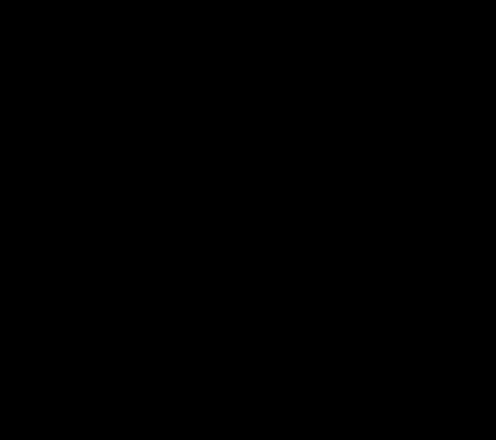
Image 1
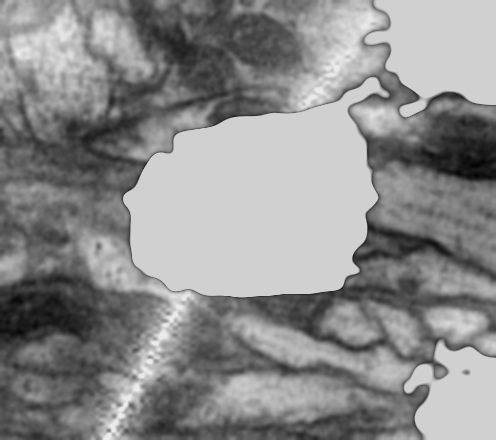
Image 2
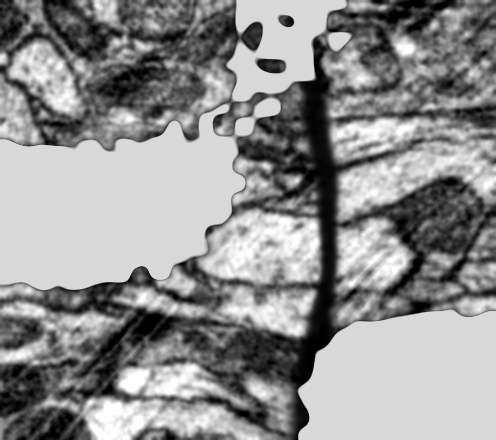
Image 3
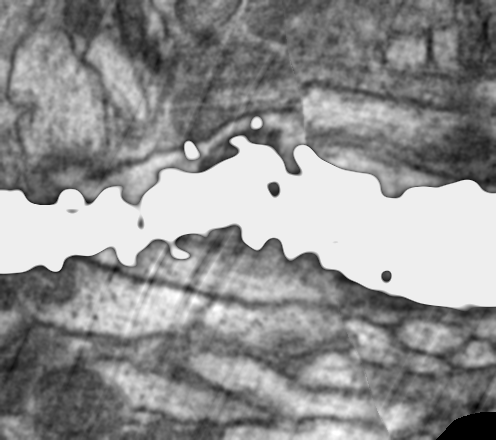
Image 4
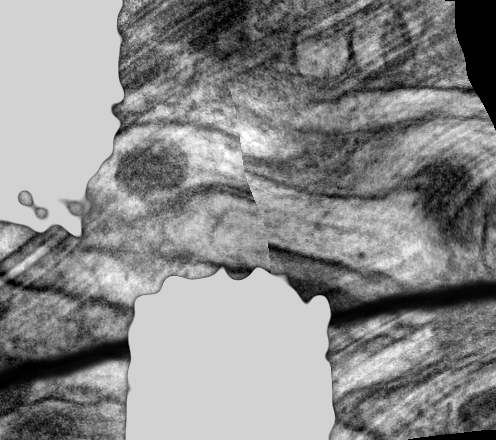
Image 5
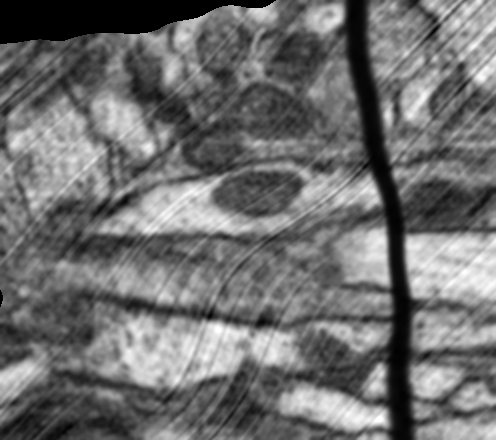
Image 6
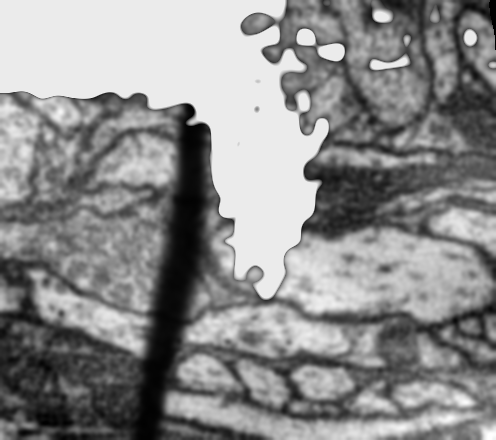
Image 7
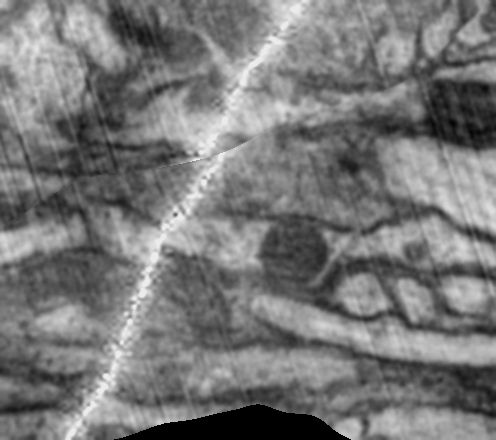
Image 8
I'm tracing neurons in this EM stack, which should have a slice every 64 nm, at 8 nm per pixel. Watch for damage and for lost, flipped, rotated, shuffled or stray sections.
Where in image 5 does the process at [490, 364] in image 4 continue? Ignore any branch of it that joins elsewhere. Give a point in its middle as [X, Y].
[379, 324]

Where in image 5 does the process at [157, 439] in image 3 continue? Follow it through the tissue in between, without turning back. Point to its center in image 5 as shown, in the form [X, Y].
[78, 396]

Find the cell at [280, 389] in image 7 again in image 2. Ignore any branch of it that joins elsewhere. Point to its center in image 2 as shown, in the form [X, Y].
[404, 330]

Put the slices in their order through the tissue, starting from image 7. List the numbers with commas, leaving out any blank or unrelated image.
7, 8, 2, 6, 4, 5, 3

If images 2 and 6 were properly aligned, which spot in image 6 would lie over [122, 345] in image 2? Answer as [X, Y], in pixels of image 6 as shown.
[185, 439]

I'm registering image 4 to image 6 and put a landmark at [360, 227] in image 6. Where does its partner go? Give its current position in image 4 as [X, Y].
[342, 155]

